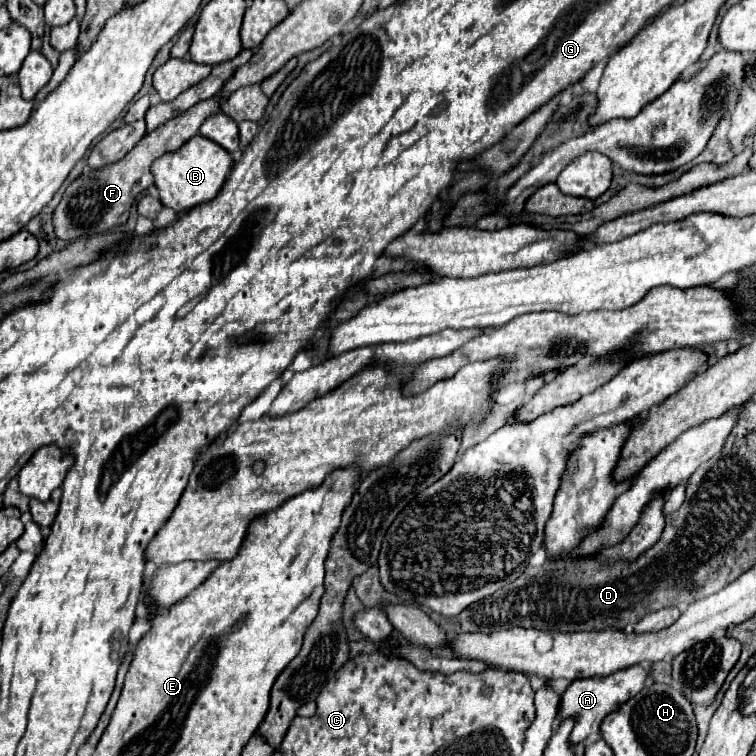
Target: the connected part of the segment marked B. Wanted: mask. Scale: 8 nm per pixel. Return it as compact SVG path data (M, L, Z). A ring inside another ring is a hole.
M196 134L178 152L164 154L162 158L158 158L152 164L152 174L156 178L160 202L178 214L186 212L198 204L210 202L212 198L216 198L222 184L226 182L232 164L234 164L234 160L224 148L220 148L212 140Z

